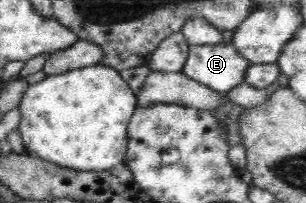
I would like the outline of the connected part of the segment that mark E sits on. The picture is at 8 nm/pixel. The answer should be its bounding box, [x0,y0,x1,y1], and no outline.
[182,43,251,92]

